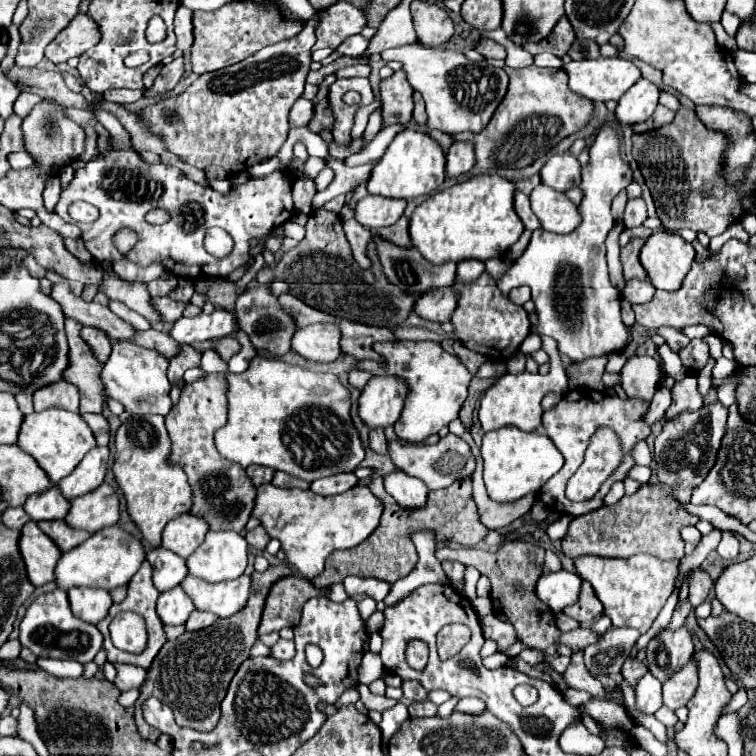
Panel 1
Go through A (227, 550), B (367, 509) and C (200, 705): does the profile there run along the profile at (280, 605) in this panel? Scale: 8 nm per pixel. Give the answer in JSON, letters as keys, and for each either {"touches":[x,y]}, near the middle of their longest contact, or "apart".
{"A":"apart","B":{"touches":[302,577]},"C":{"touches":[266,598]}}

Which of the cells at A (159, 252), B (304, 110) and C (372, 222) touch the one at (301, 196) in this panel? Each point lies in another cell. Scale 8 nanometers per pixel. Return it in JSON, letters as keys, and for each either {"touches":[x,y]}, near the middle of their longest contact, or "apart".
{"A":{"touches":[292,198]},"B":"apart","C":"apart"}

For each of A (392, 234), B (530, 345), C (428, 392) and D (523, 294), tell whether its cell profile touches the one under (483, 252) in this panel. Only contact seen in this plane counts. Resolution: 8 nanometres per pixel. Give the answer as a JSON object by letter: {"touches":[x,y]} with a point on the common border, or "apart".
{"A":{"touches":[409,233]},"B":"apart","C":"apart","D":"apart"}

